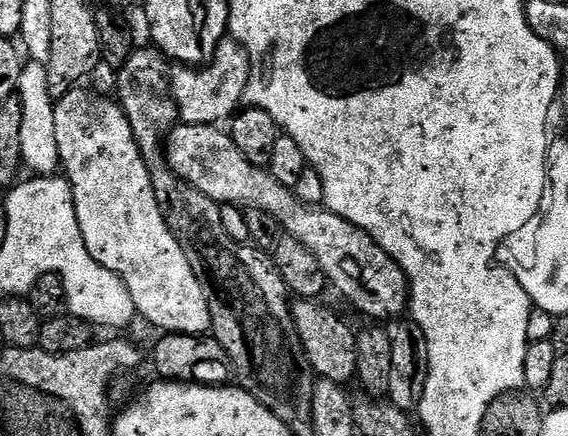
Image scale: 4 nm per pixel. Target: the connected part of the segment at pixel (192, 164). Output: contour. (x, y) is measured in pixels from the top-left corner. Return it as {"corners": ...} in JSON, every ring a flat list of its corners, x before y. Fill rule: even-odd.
{"corners":[[177,124,166,142,168,165,183,181,200,189,202,195,219,206,239,205,268,212,287,236,298,239,298,243,318,259,327,284,331,288,333,285,358,312,377,317,380,323,388,323,384,321,391,317,403,318,410,298,402,267,354,223,328,212,327,208,303,205,295,192,282,187,267,168,250,163,250,159,234,147,231,132,222,130,214,125]]}

